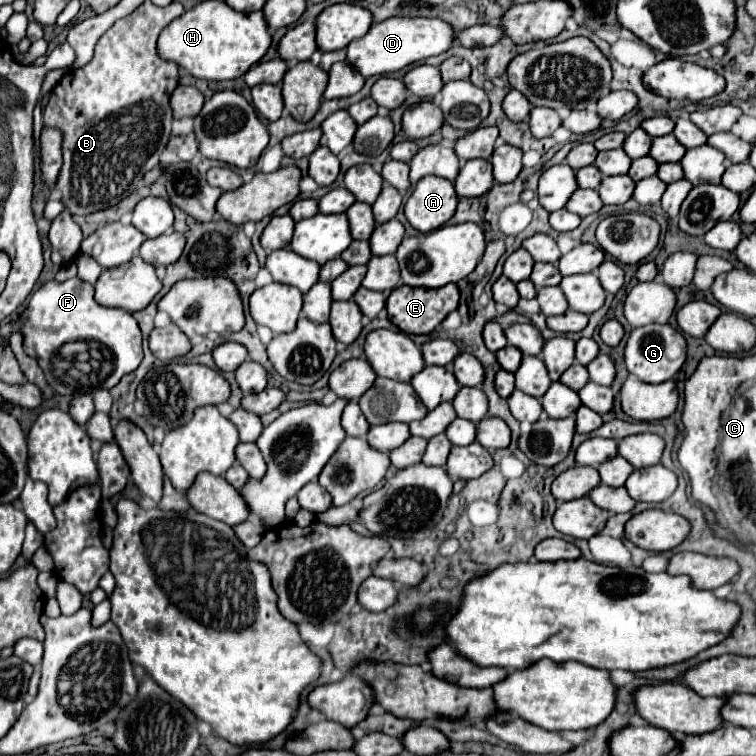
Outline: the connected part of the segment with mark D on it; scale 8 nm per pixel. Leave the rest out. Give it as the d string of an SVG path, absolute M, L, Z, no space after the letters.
M388 18L386 22L372 24L368 34L350 42L346 46L346 60L364 76L380 76L396 72L416 60L436 56L450 48L454 40L454 30L440 18Z

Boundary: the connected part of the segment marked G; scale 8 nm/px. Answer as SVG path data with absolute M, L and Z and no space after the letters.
M646 324L634 328L624 346L624 362L628 368L627 380L642 380L648 384L662 384L670 380L686 360L684 336L668 324Z

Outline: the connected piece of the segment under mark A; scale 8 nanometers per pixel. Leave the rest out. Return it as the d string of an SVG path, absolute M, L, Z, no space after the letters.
M430 176L414 186L404 206L404 214L418 232L432 232L454 216L456 204L458 194L454 192L454 184L446 178Z

